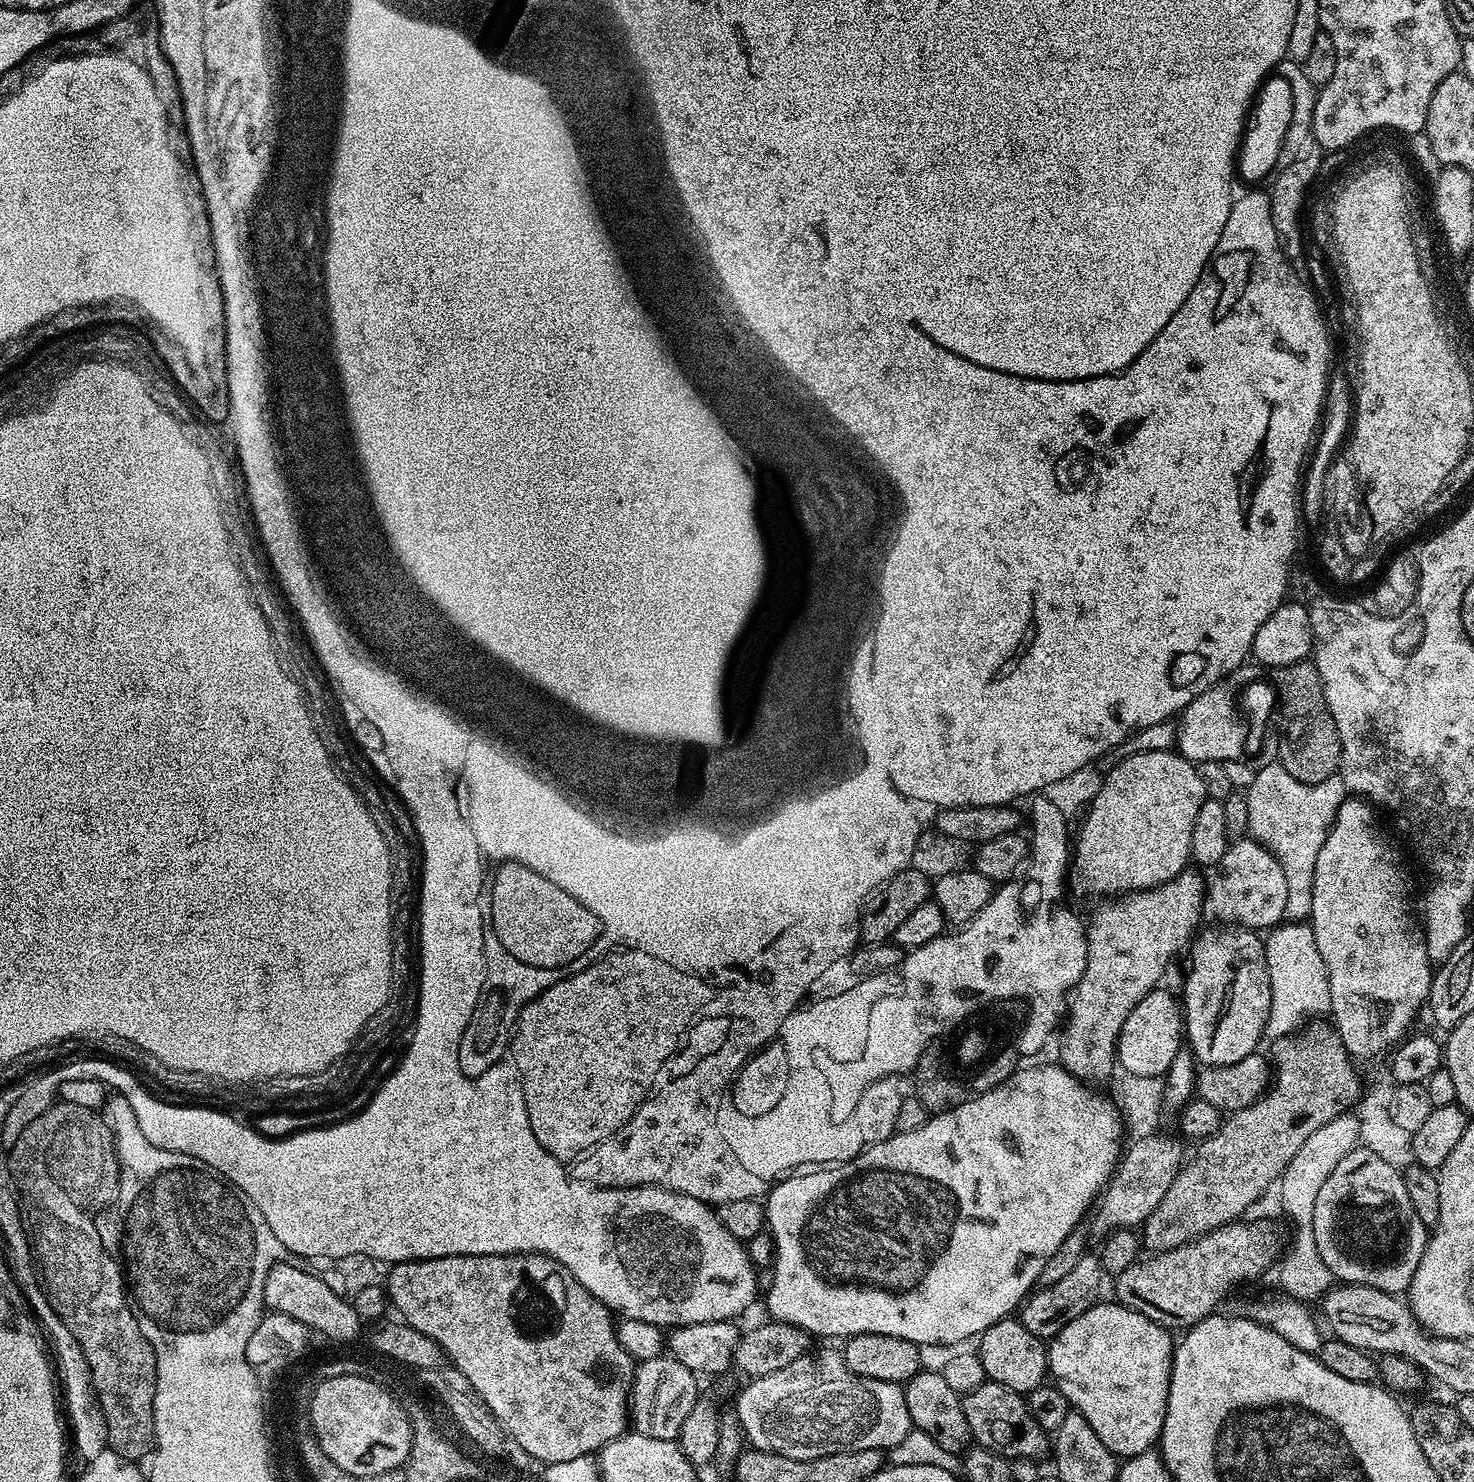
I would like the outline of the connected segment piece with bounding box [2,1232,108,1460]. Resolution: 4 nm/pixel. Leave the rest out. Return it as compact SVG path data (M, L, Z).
M8 1232L2 1237L3 1243L8 1244L8 1252L12 1255L12 1272L20 1283L22 1291L28 1295L28 1304L32 1307L34 1315L40 1319L40 1324L52 1335L52 1348L56 1351L55 1367L58 1369L58 1380L62 1385L62 1400L68 1403L66 1416L72 1419L70 1435L80 1441L80 1449L84 1456L91 1460L98 1458L108 1448L108 1431L106 1430L106 1418L100 1415L100 1404L96 1401L96 1393L92 1390L92 1371L86 1362L86 1354L82 1354L82 1346L70 1334L70 1330L58 1318L58 1314L50 1306L47 1295L42 1291L41 1281L34 1271L34 1257L28 1246L28 1239L24 1232Z

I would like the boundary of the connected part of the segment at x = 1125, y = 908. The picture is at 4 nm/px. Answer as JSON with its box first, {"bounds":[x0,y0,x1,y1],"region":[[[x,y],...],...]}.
{"bounds":[1060,871,1206,1085],"region":[[[1199,871],[1179,872],[1170,882],[1145,892],[1131,892],[1121,898],[1108,902],[1104,909],[1087,925],[1088,957],[1086,970],[1076,984],[1066,1008],[1066,1023],[1063,1025],[1064,1037],[1060,1040],[1060,1060],[1076,1081],[1085,1085],[1100,1084],[1112,1079],[1116,1065],[1116,1043],[1122,1030],[1122,1022],[1130,1018],[1130,1010],[1146,998],[1161,983],[1168,963],[1189,947],[1190,941],[1201,927],[1200,911],[1206,908],[1206,880]]]}

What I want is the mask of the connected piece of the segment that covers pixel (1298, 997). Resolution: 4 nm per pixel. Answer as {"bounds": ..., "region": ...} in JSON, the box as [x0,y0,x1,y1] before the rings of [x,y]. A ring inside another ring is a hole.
{"bounds":[1264,923,1332,1040],"region":[[[1281,923],[1267,933],[1264,941],[1271,982],[1271,1008],[1265,1035],[1273,1040],[1297,1033],[1311,1018],[1327,1015],[1331,1011],[1332,1003],[1328,971],[1321,954],[1318,953],[1309,923]]]}

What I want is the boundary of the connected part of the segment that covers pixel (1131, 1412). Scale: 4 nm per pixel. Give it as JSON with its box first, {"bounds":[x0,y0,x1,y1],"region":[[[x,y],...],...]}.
{"bounds":[1047,1302,1174,1458],"region":[[[1098,1302],[1086,1310],[1086,1314],[1078,1314],[1074,1322],[1051,1337],[1047,1345],[1048,1370],[1055,1387],[1060,1388],[1069,1405],[1090,1422],[1094,1434],[1102,1438],[1115,1456],[1127,1458],[1149,1451],[1160,1439],[1170,1390],[1174,1336],[1157,1320],[1146,1318],[1146,1314],[1138,1314],[1115,1302],[1104,1303]]]}

